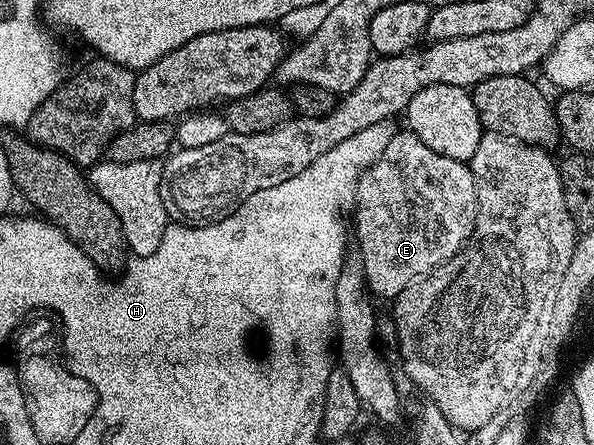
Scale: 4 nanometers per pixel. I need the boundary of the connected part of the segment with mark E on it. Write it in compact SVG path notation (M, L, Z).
M398 130L377 161L362 171L356 211L355 247L366 267L368 290L392 301L400 291L458 255L473 236L477 216L473 170L468 162L435 153L410 130Z

